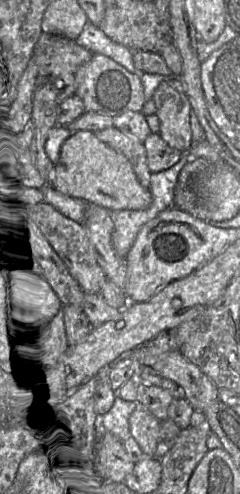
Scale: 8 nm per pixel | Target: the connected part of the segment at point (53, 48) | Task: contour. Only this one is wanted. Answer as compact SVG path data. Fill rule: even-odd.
M42 32L33 52L38 85L47 87L57 103L62 102L76 93L76 72L83 64L89 62L92 56L93 54L78 45L76 40Z

